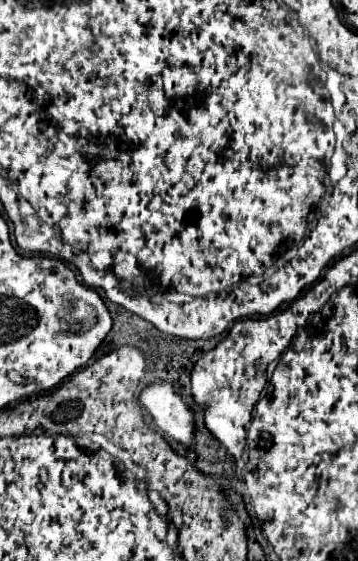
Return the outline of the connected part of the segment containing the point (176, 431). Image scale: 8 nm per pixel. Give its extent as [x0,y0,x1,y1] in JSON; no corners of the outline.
[140,383,194,443]

